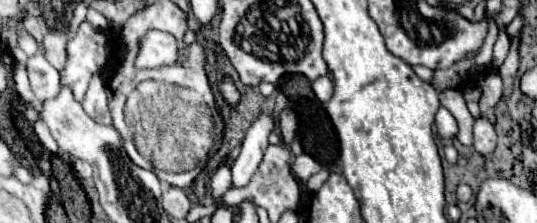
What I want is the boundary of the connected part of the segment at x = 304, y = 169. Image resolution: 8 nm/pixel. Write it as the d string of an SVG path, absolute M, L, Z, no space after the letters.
M299 155L299 157L295 157L295 163L293 163L293 167L291 167L291 171L295 173L295 177L301 179L301 181L307 181L307 177L313 175L313 173L317 173L319 169L321 169L321 165L319 165L315 159L311 159L309 155Z

